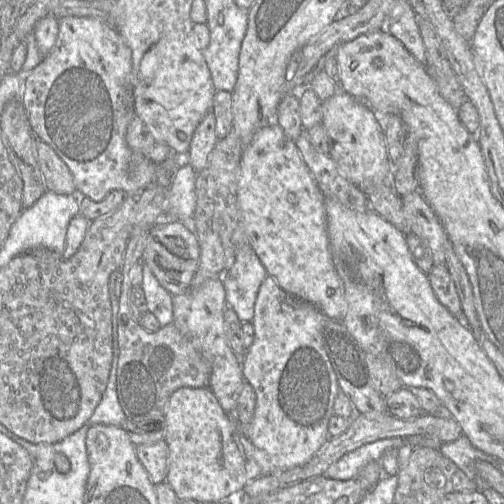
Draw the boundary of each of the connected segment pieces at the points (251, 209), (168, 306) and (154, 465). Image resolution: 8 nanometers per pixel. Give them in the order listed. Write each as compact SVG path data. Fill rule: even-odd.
M276 122L259 129L243 149L237 201L249 244L267 274L288 294L317 307L328 319L341 321L348 305L344 285L330 251L324 196L295 142L285 135Z
M143 264L143 289L148 311L158 320L161 327L173 323L172 295L164 289L146 264Z
M164 438L155 443L136 446L136 453L155 486L166 482L168 446Z

